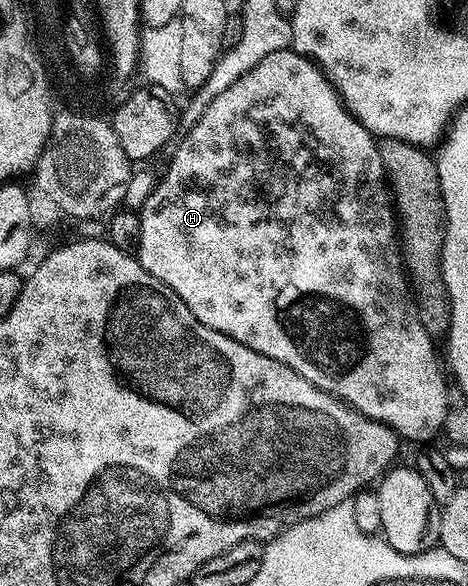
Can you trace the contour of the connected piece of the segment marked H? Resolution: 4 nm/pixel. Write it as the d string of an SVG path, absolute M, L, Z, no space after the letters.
M282 48L273 54L268 54L266 58L261 58L261 62L257 62L257 66L253 66L253 70L249 70L249 74L241 74L241 78L237 78L237 82L233 82L233 86L229 86L229 90L225 90L225 94L219 94L217 98L213 98L213 102L203 111L201 118L197 118L197 122L193 127L186 129L182 133L182 136L178 143L174 145L174 148L176 147L175 153L172 154L171 161L167 164L167 173L164 176L160 175L158 177L153 194L149 194L149 198L144 202L139 212L141 230L139 231L139 242L137 245L137 259L144 270L149 274L153 274L153 278L160 280L169 291L176 292L181 298L181 302L185 302L185 306L189 306L191 313L205 326L209 326L213 330L217 330L221 334L233 338L237 342L247 346L249 350L253 350L257 354L263 354L265 358L271 358L282 364L288 364L297 374L301 374L301 378L313 382L313 386L317 386L322 392L328 392L329 395L335 396L336 399L350 405L356 412L361 413L362 416L368 416L370 420L376 420L391 428L395 432L395 435L404 441L431 440L435 435L440 435L443 432L443 423L447 417L449 407L449 401L447 401L448 377L445 375L445 368L441 363L440 353L439 356L435 353L436 341L425 330L425 326L421 326L421 318L417 314L415 297L411 291L407 273L403 266L403 257L397 235L397 217L387 177L383 171L379 146L376 137L371 135L370 130L365 126L361 126L361 122L348 112L347 105L343 103L339 93L336 92L335 85L324 76L322 68L315 61L308 60L307 57L302 56L301 53L291 48Z

